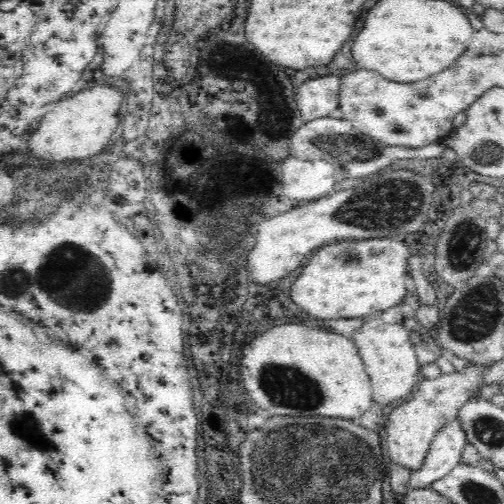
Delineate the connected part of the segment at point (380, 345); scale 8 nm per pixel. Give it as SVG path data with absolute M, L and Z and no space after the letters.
M372 318L370 324L366 324L364 328L360 328L354 334L354 342L358 346L358 352L366 364L365 369L369 374L372 394L374 394L373 400L382 406L396 402L400 398L404 399L418 385L420 365L408 334L412 333L406 332L400 324L382 326L382 320L378 320L378 318Z

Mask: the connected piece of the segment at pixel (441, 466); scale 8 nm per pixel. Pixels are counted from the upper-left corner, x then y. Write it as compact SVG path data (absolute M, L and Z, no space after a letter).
M456 416L436 433L422 468L412 471L409 478L410 486L416 490L430 489L436 480L448 476L461 464L462 452L467 444L466 431L462 429L462 423Z

